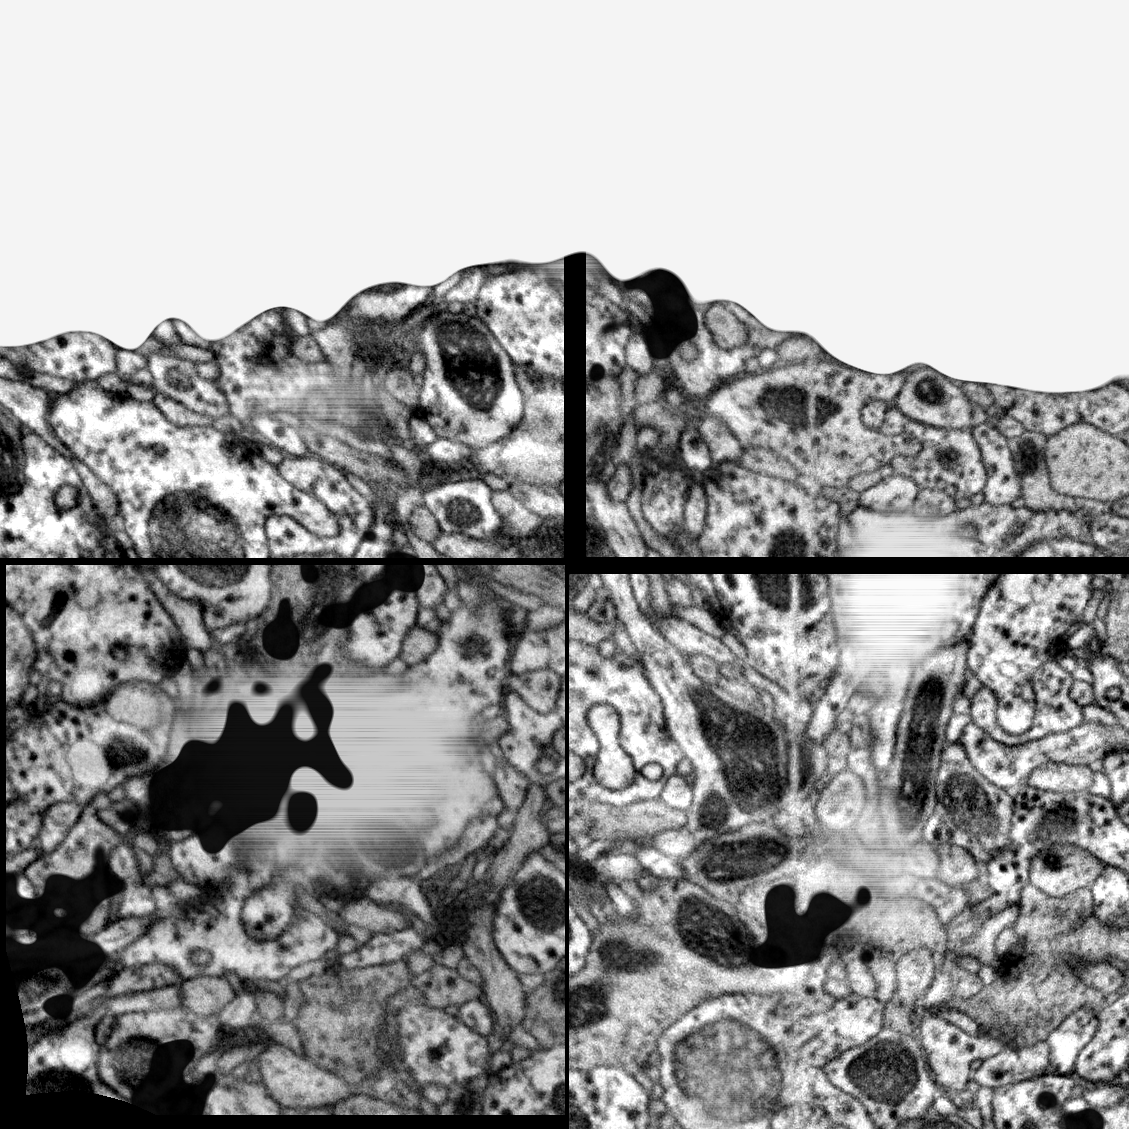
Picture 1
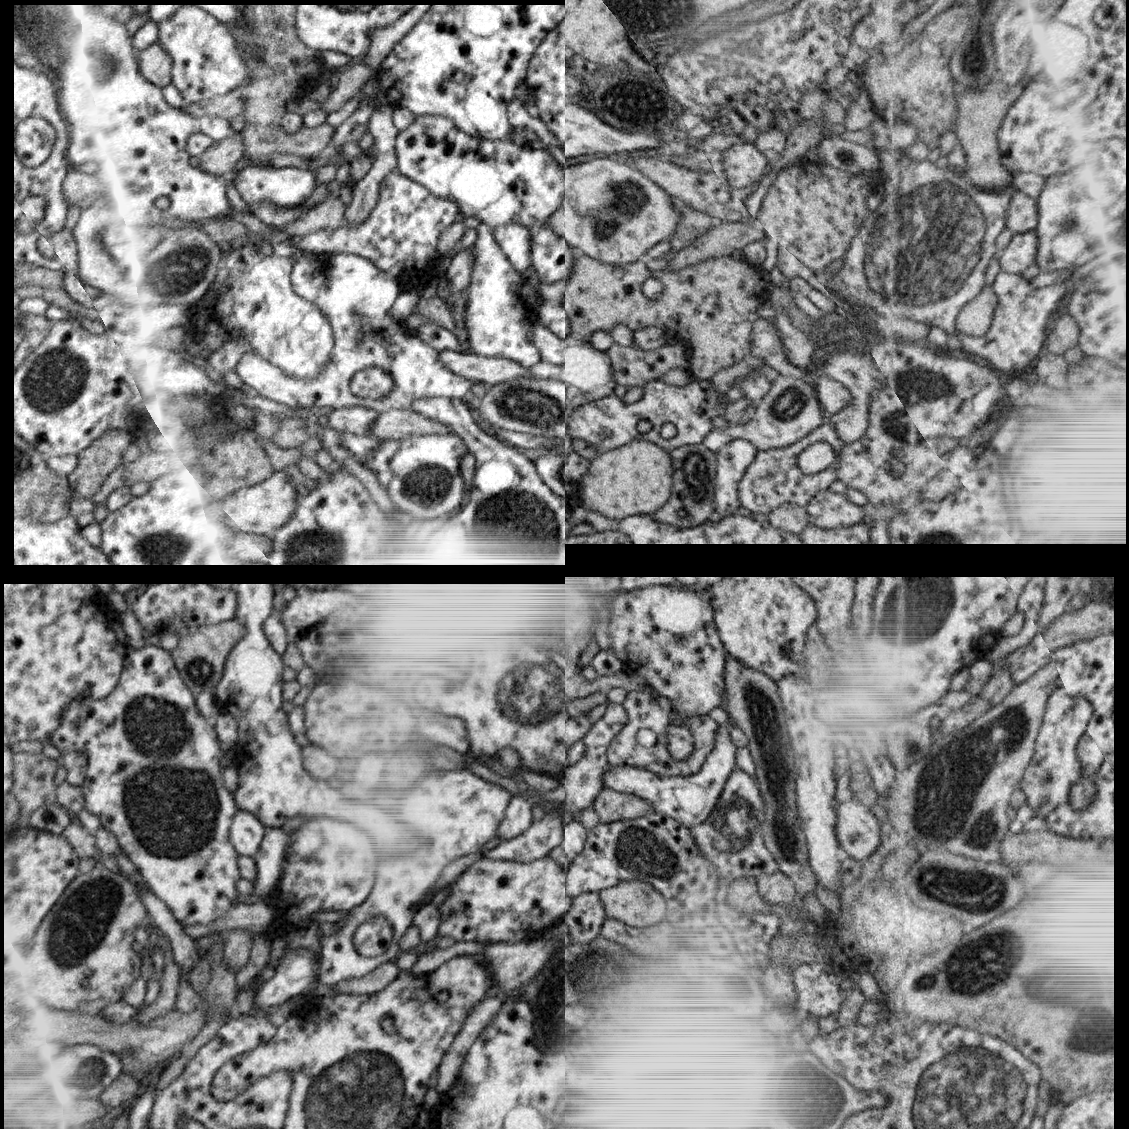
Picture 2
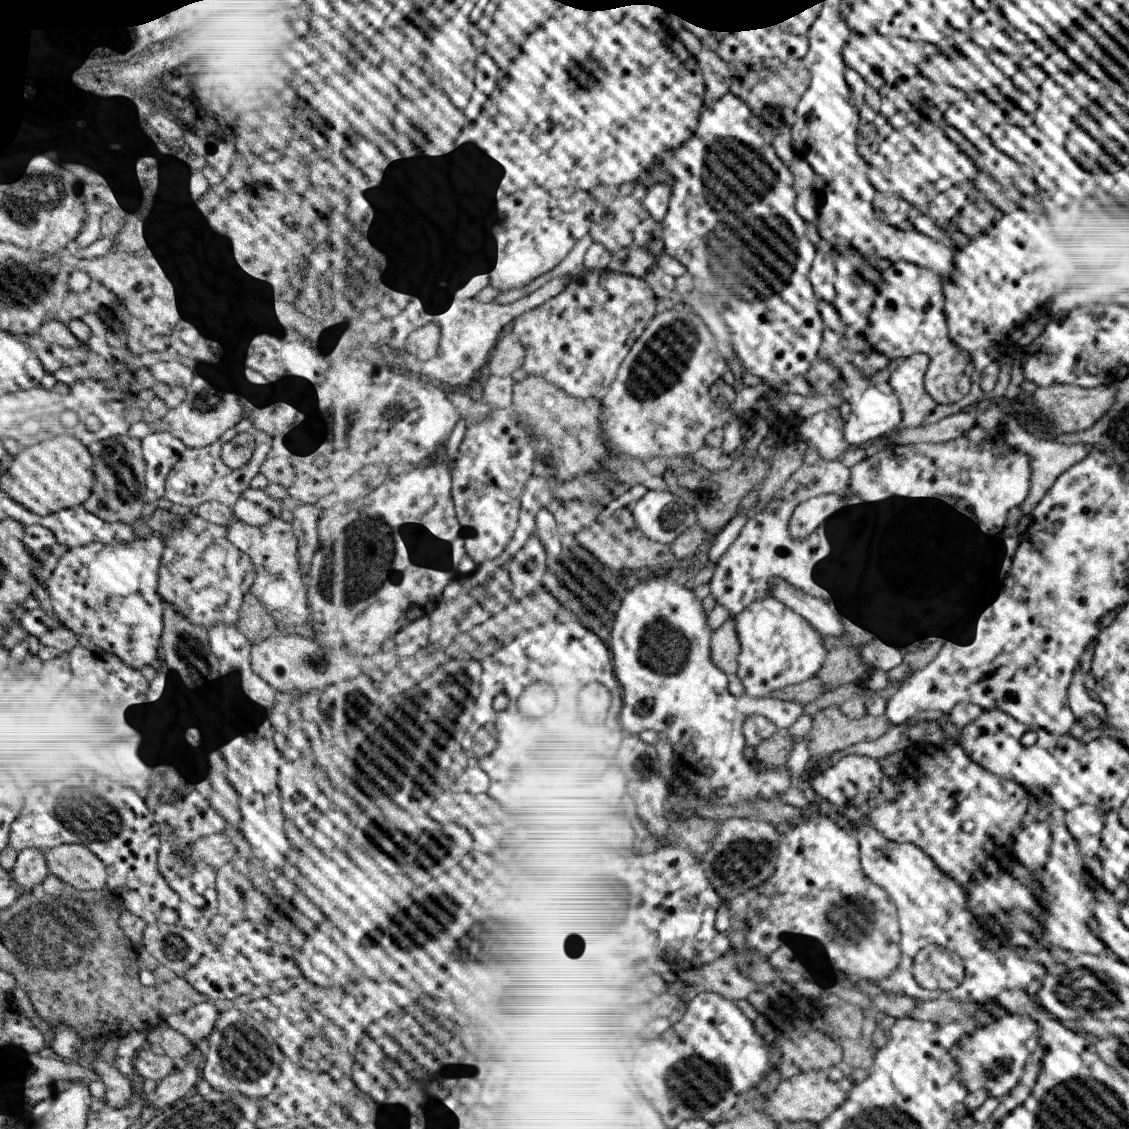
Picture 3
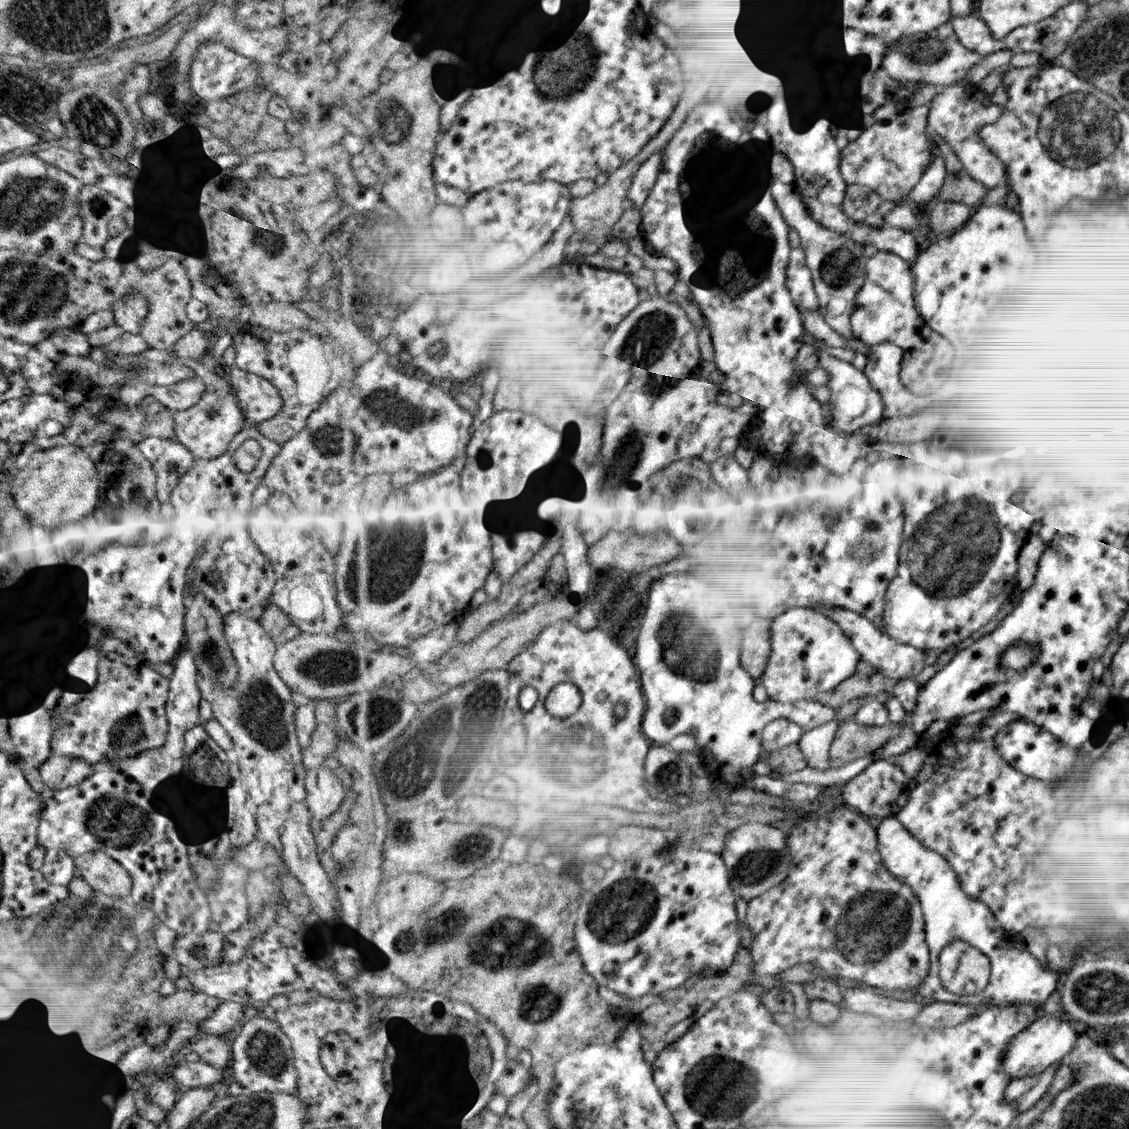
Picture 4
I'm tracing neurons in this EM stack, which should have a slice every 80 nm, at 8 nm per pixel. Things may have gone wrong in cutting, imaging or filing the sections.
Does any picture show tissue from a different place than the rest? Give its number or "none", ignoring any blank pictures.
none

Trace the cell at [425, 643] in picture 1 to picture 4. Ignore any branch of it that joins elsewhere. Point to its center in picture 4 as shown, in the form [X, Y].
[757, 642]

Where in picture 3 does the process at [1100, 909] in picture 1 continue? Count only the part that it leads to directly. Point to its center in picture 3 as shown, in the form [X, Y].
[30, 869]

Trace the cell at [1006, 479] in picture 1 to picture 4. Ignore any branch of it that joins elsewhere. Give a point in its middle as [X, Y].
[171, 460]

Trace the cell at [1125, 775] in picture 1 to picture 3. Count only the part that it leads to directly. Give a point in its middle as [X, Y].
[55, 675]

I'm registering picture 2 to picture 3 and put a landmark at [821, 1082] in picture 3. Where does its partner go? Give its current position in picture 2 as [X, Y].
[256, 494]

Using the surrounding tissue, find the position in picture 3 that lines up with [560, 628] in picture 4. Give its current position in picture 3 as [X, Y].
[536, 622]

